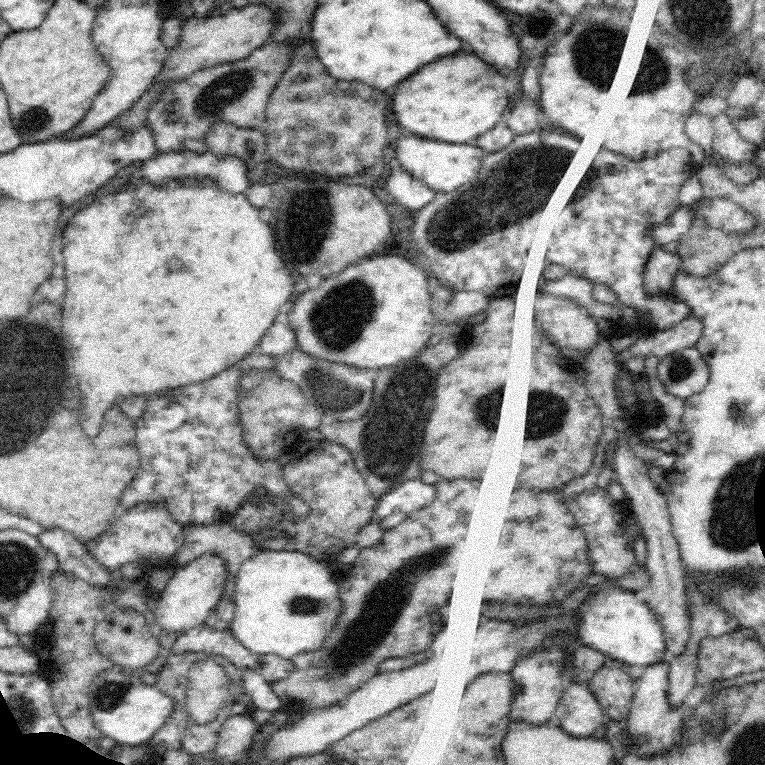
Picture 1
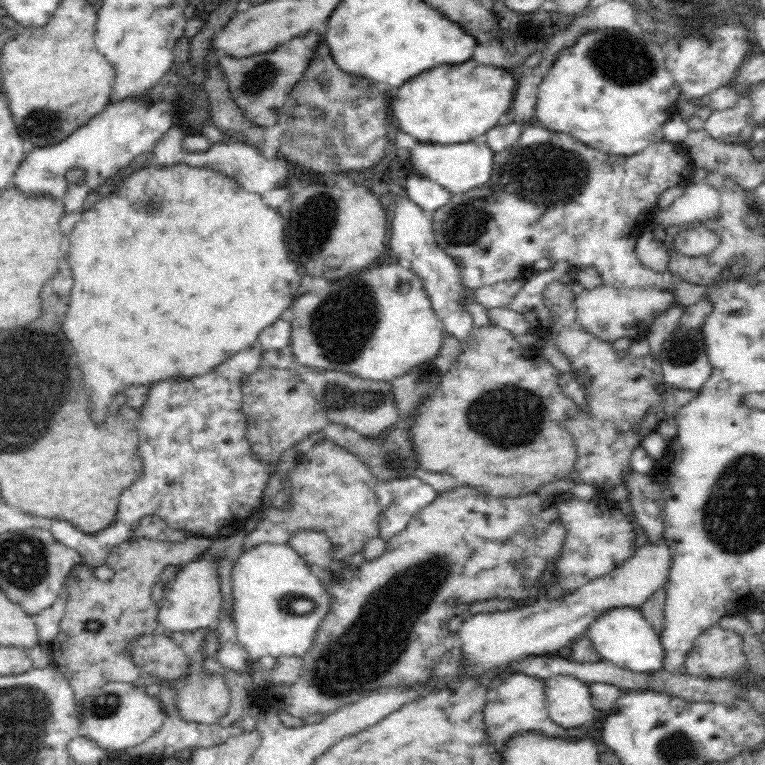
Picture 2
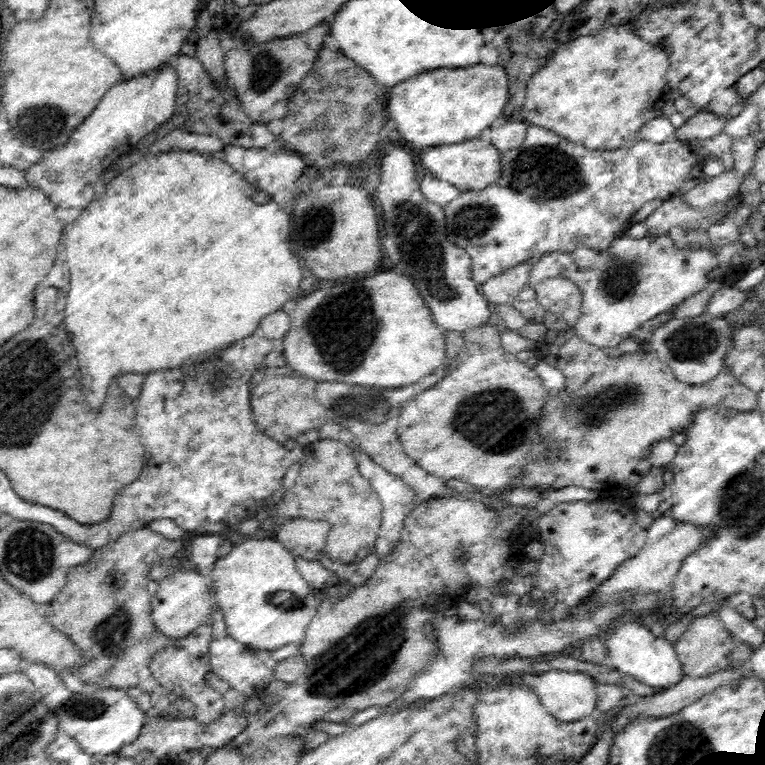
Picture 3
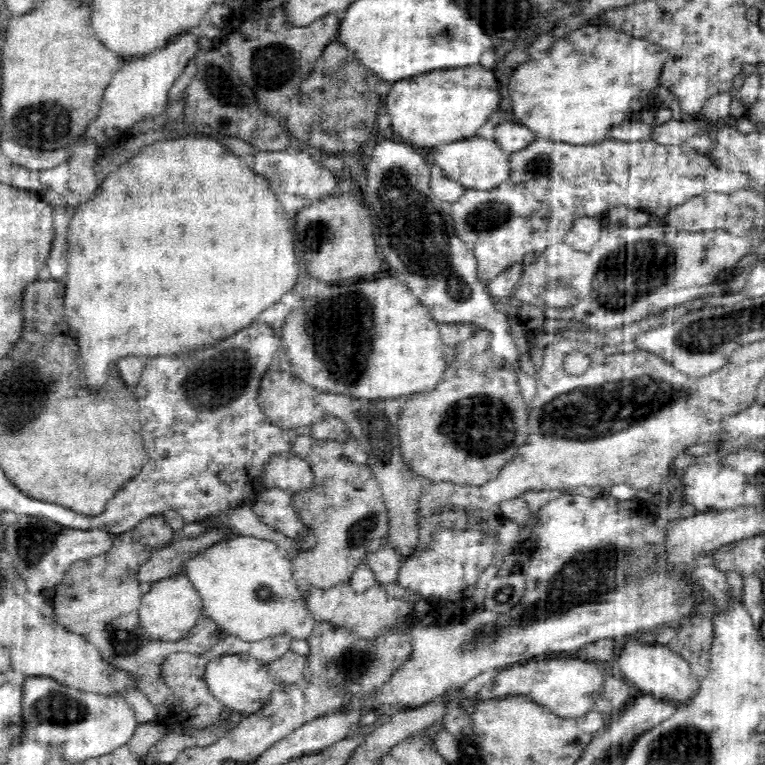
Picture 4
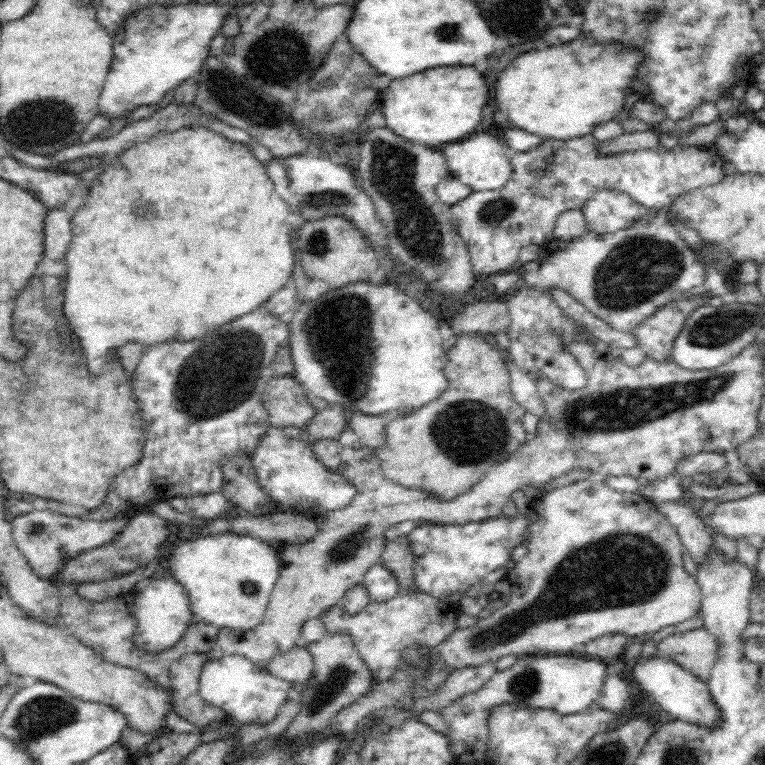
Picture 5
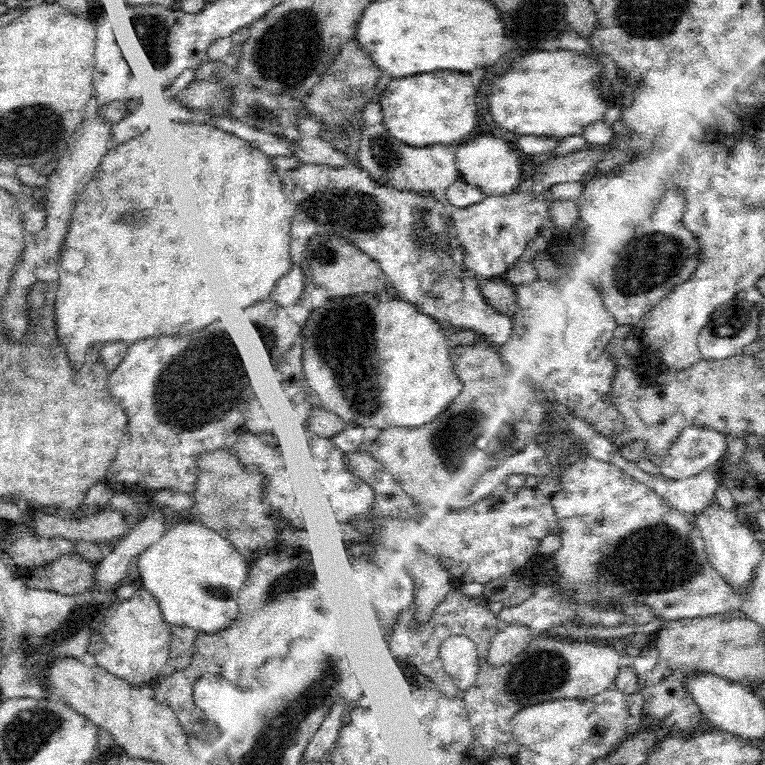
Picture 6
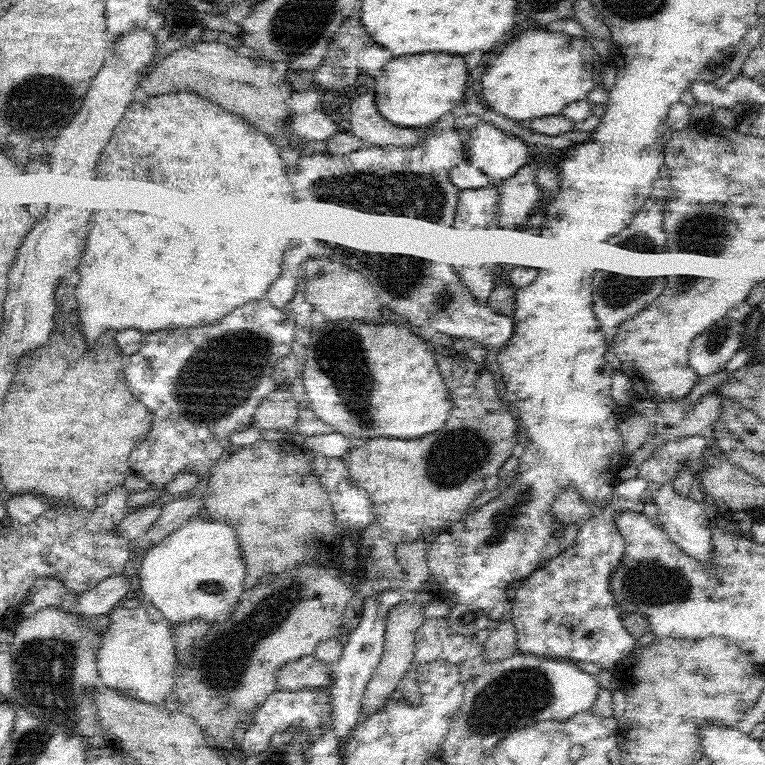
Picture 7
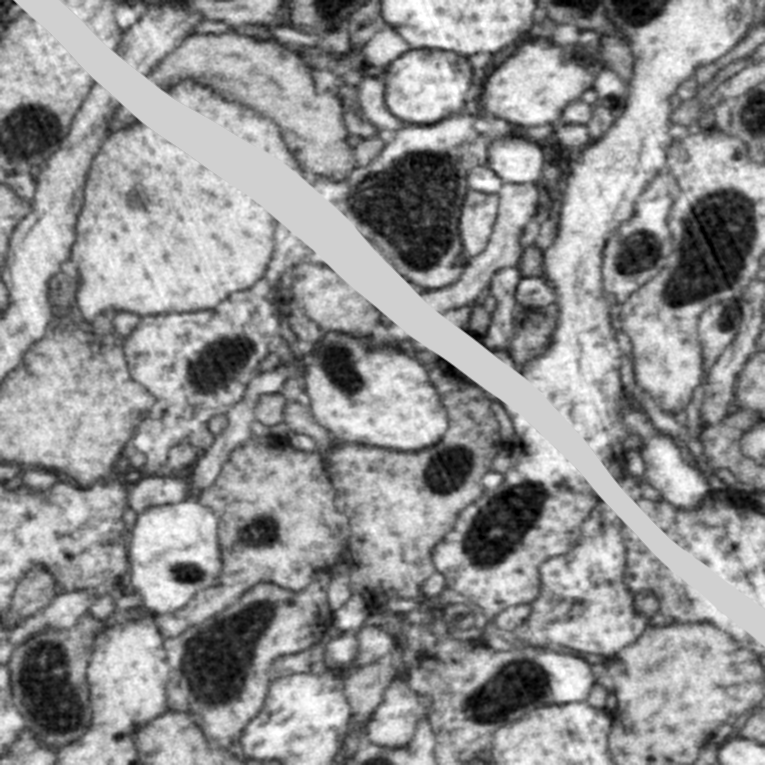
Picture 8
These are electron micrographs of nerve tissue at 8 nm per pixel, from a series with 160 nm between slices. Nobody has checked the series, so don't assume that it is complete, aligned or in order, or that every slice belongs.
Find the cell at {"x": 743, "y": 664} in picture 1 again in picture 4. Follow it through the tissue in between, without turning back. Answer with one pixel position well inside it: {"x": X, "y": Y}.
{"x": 693, "y": 642}

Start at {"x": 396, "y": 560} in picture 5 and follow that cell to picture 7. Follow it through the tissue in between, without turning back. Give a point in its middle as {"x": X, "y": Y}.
{"x": 402, "y": 623}

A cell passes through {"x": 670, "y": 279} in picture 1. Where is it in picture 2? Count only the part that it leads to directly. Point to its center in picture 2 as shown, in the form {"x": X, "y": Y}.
{"x": 653, "y": 254}

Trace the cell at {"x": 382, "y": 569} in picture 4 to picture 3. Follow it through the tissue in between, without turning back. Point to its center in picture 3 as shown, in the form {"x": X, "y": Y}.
{"x": 395, "y": 495}

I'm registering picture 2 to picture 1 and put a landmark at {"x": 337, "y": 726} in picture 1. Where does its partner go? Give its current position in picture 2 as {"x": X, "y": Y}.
{"x": 350, "y": 730}

